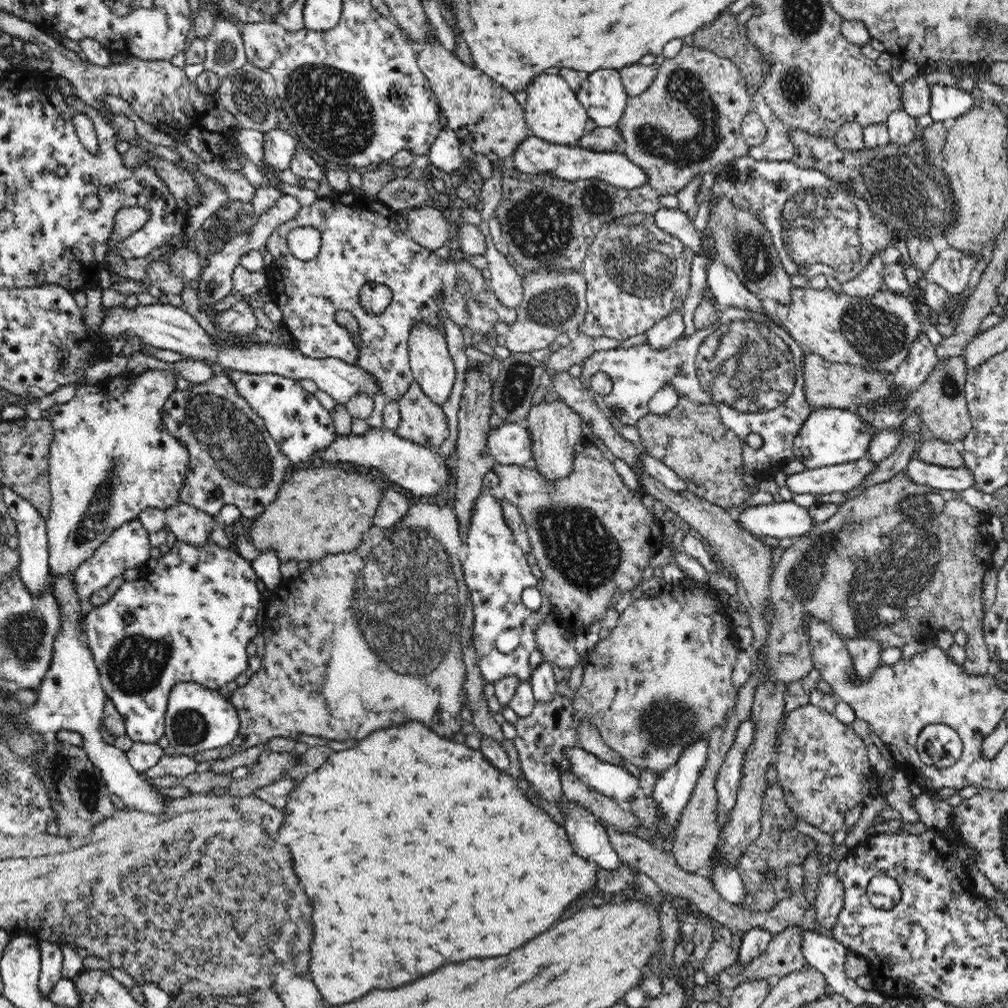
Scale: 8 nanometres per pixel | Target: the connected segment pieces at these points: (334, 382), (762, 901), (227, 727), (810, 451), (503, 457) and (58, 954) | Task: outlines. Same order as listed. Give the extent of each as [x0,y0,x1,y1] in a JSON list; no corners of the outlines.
[[99,303,381,404],[735,779,821,911],[165,682,240,756],[793,408,874,469],[486,423,533,466],[38,941,62,999]]

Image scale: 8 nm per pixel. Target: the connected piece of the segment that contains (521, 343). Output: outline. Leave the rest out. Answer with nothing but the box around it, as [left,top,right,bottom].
[503,270,587,352]

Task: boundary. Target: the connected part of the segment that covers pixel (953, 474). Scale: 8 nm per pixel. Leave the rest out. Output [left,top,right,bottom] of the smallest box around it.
[906,459,974,492]

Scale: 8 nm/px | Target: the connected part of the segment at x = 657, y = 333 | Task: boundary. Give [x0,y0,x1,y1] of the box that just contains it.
[646,310,685,350]

